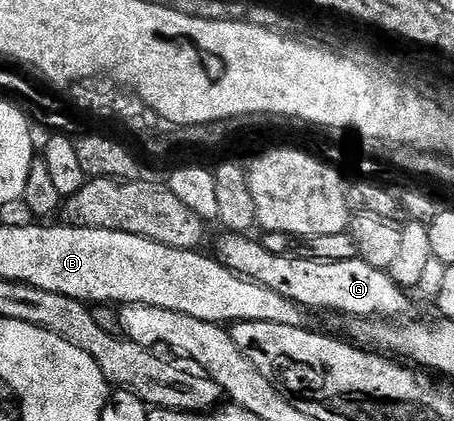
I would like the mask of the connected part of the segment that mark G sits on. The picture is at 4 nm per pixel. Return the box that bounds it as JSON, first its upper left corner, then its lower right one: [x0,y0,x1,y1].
[215,232,409,319]

